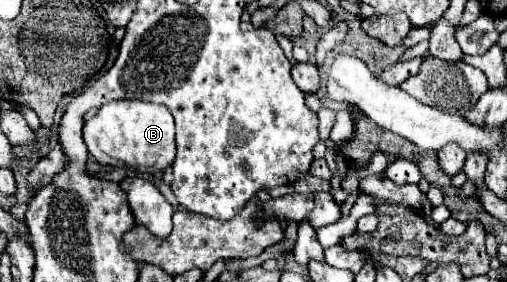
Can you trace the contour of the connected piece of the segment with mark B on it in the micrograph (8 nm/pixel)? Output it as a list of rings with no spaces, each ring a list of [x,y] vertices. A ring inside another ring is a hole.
[[[116,100],[104,104],[98,114],[84,124],[84,142],[92,158],[110,168],[130,168],[142,174],[164,172],[176,158],[174,118],[162,104],[140,100]]]

